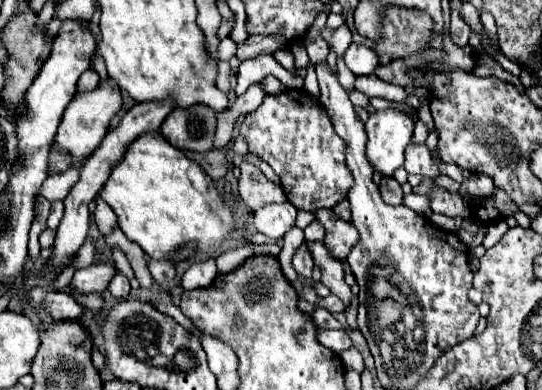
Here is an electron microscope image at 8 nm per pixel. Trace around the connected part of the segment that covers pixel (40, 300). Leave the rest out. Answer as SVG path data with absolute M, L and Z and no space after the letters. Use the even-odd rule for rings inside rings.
M36 286L30 290L30 304L44 304L58 322L76 322L82 316L82 306L66 292L50 292Z

